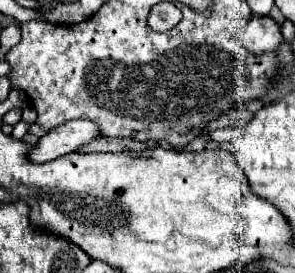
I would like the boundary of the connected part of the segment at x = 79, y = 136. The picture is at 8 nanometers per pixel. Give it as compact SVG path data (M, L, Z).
M71 120L55 130L49 130L49 134L41 136L35 148L31 150L29 158L33 162L49 162L63 154L71 154L79 150L81 146L99 140L103 134L99 126L91 120Z

